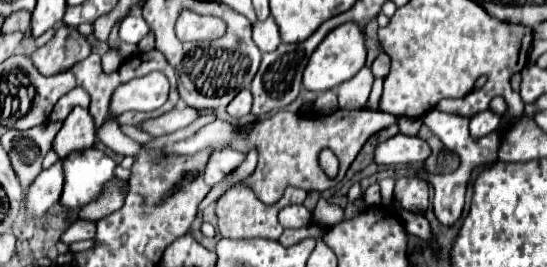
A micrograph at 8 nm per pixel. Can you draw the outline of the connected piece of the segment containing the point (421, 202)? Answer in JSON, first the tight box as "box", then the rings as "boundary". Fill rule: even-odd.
{"box":[394,178,428,214],"boundary":[[[402,178],[402,182],[396,182],[394,200],[398,200],[404,210],[422,214],[428,208],[428,184],[420,178]]]}

